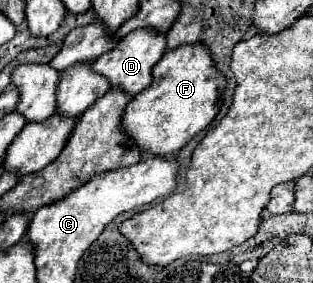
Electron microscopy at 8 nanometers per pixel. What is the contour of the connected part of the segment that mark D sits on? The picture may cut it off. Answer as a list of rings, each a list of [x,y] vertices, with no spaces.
[[[136,30],[136,32],[120,38],[118,44],[110,52],[102,54],[92,64],[92,72],[104,76],[108,80],[110,88],[122,90],[128,96],[136,96],[144,88],[150,86],[152,66],[162,58],[164,50],[166,50],[166,34],[156,34],[154,30]]]

